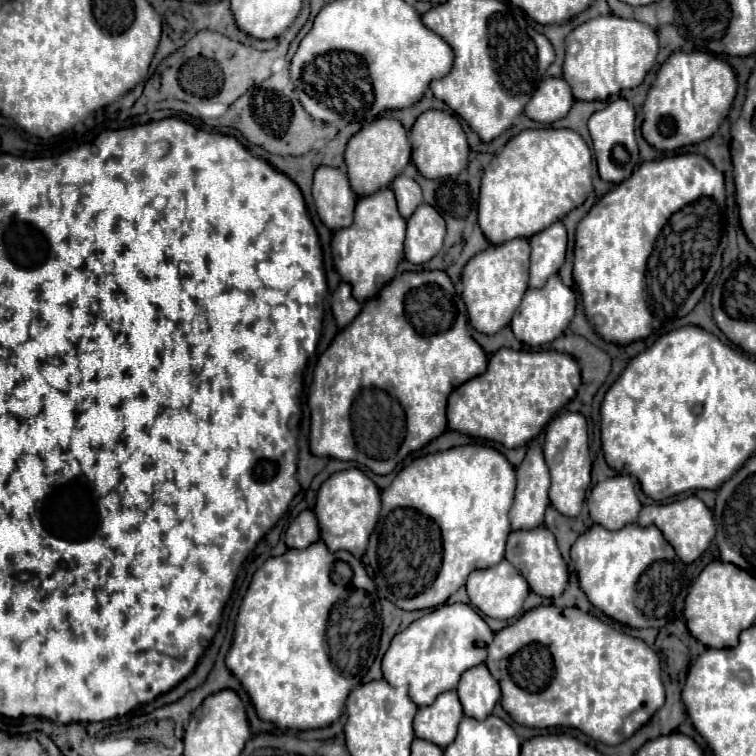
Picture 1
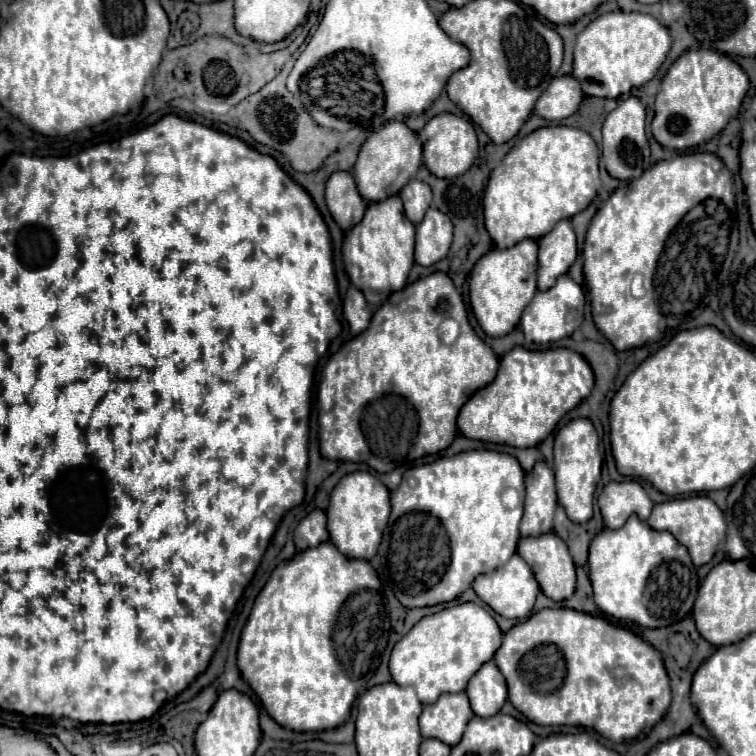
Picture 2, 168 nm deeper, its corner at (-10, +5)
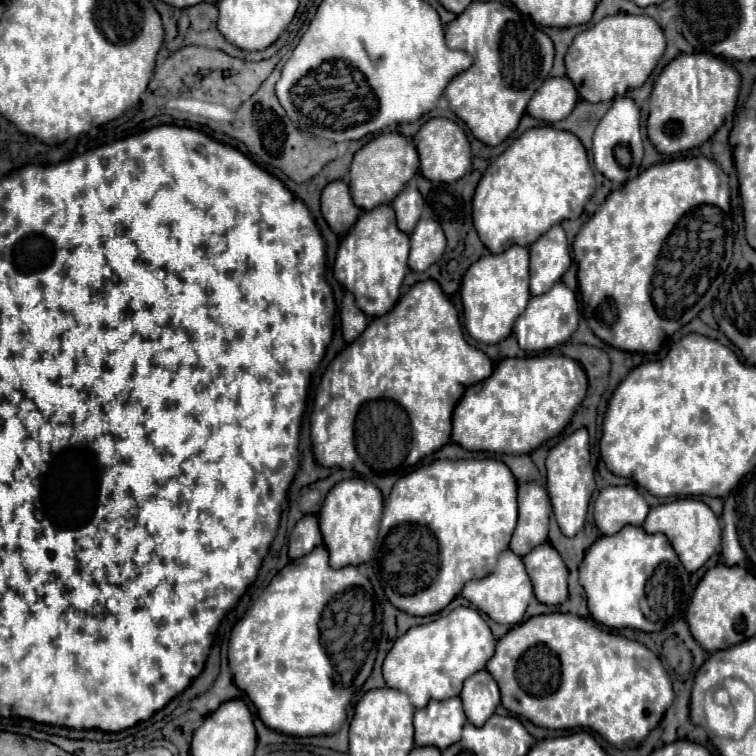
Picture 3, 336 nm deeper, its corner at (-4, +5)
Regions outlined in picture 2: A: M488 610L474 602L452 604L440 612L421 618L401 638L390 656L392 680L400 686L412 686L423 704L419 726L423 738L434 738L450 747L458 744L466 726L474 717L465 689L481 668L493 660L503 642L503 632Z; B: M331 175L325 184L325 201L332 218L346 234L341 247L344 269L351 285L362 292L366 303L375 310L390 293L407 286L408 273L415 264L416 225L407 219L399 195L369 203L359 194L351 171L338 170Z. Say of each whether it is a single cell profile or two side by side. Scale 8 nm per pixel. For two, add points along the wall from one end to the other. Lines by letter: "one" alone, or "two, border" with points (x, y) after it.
A: two, border (464, 691), (443, 692), (432, 703), (423, 705)
B: two, border (369, 203), (365, 207), (361, 219), (345, 231)

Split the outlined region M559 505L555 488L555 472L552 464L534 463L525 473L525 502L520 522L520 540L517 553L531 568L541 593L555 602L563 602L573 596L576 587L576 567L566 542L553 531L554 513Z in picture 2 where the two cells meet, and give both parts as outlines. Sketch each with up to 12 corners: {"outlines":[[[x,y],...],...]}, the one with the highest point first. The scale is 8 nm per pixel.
{"outlines":[[[552,464],[525,473],[520,536],[553,531],[559,505]],[[554,531],[523,536],[517,553],[541,593],[573,596],[576,567]]]}

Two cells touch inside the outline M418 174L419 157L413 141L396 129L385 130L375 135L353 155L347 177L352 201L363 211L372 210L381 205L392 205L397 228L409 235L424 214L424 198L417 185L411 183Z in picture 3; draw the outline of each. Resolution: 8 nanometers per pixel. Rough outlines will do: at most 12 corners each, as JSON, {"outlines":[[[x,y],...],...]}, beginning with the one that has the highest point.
{"outlines":[[[396,129],[353,155],[347,177],[363,211],[391,205],[418,174],[413,141]],[[417,185],[404,187],[391,205],[397,228],[411,234],[423,217]]]}

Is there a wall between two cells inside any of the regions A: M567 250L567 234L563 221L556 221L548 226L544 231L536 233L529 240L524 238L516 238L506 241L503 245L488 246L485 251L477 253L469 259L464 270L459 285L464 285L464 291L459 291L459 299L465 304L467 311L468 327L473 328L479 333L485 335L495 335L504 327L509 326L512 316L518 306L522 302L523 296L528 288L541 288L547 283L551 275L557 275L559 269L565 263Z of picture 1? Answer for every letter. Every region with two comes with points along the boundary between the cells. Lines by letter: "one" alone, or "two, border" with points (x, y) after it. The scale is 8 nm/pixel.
A: two, border (529, 240), (528, 264), (529, 287)

